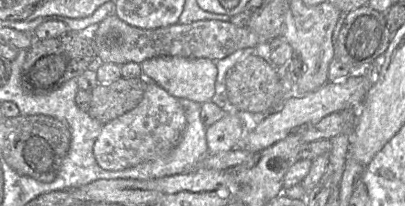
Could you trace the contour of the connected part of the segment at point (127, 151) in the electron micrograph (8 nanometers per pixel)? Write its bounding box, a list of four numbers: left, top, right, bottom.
[93,81,186,171]

